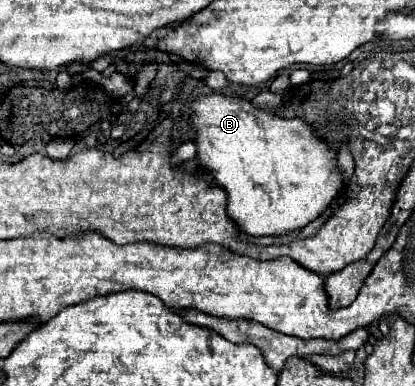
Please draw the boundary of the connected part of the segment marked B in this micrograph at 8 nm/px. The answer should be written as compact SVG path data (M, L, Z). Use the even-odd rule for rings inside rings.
M228 94L198 96L190 104L190 124L194 130L196 158L202 174L212 176L212 184L226 190L228 218L236 220L242 232L250 236L282 236L302 230L316 220L346 186L336 162L336 150L328 150L322 138L308 130L308 122L286 120L274 112L252 106L250 100Z

